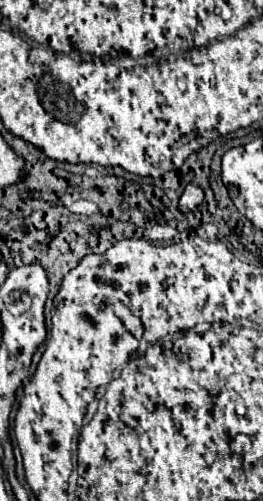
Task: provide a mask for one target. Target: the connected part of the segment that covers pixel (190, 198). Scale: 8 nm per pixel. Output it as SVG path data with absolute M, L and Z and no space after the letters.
M189 183L179 199L179 211L181 213L189 213L193 209L197 209L203 203L203 191L201 187L197 187L195 183Z

